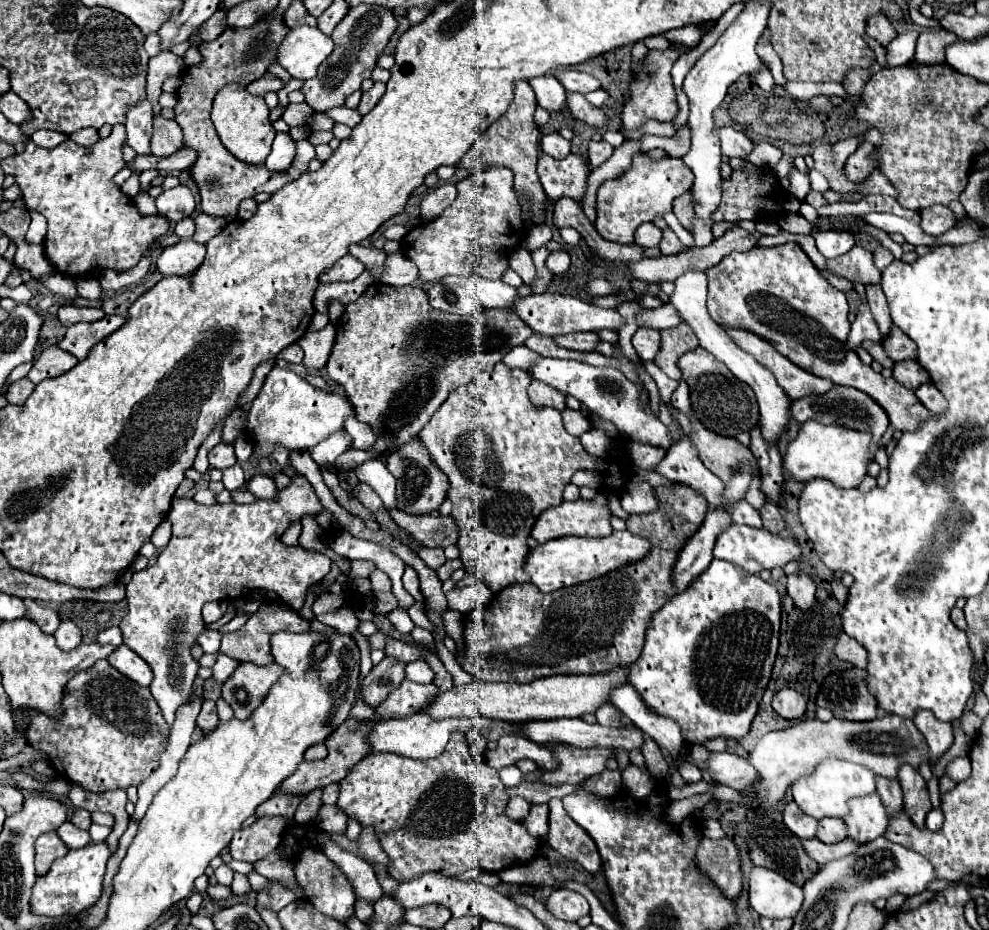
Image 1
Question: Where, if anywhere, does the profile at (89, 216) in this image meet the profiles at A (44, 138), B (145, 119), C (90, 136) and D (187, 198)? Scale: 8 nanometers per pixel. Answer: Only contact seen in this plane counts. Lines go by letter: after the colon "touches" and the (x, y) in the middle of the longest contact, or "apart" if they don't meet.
A: touches (46, 147)
B: touches (125, 133)
C: touches (83, 146)
D: touches (163, 216)

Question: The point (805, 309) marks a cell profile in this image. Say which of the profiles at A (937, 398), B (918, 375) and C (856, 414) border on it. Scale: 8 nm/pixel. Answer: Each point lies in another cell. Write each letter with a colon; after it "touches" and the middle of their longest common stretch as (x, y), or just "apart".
A: touches (923, 404)
B: touches (902, 384)
C: touches (877, 403)

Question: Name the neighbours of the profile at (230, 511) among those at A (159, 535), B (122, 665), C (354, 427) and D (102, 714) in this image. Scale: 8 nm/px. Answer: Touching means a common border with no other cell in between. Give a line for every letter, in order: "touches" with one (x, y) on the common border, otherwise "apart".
A: touches (170, 535)
B: touches (143, 659)
C: apart
D: touches (159, 707)

